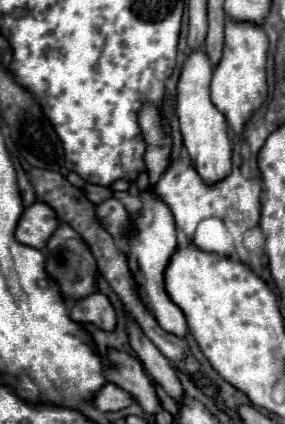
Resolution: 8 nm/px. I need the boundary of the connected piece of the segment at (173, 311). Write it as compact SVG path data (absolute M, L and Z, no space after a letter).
M144 192L140 194L140 198L142 198L142 208L134 220L134 232L138 232L138 236L130 236L128 240L130 244L128 264L138 282L138 292L148 312L158 320L158 324L162 324L162 328L166 328L166 332L174 332L176 336L184 338L186 318L182 310L172 302L164 286L164 270L178 246L176 244L176 224L174 224L174 218L170 216L170 210L166 208L166 204L162 204L162 200L158 200L158 196L154 196L152 192Z

